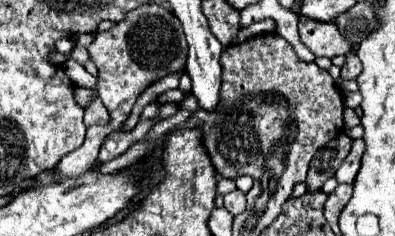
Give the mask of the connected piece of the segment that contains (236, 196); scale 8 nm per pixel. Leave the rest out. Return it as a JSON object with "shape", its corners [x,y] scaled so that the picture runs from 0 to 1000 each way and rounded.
{"shape":[[[608,805],[582,814],[577,831],[567,831],[567,881],[582,890],[592,915],[613,907],[623,890],[623,822]]]}

